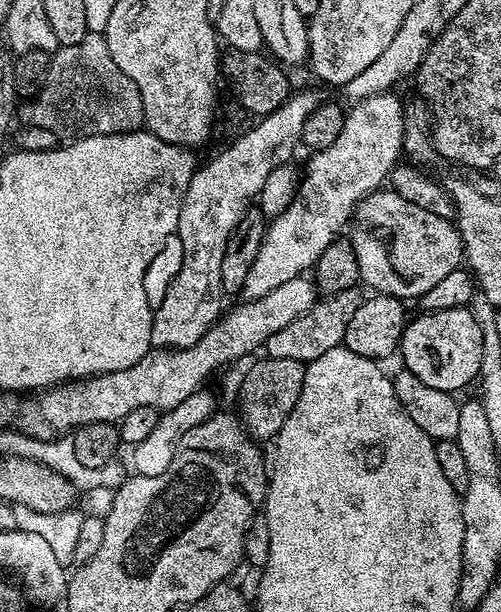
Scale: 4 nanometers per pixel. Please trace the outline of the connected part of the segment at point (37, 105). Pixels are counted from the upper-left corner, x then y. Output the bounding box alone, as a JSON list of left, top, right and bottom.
[22,32,144,135]

